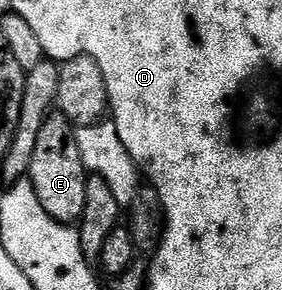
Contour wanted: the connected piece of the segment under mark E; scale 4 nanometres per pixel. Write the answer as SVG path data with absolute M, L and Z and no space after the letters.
M52 112L37 136L37 149L33 151L33 164L29 171L29 180L41 200L41 208L53 216L53 220L75 224L85 212L86 182L89 172L81 160L81 148L77 148L76 127L72 126L64 114Z

